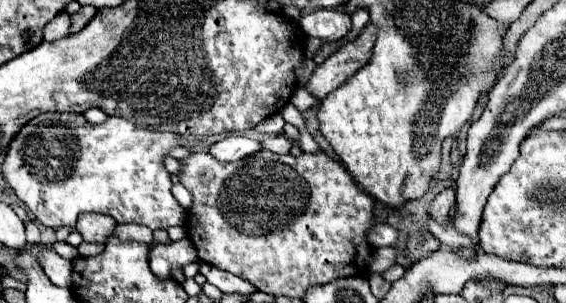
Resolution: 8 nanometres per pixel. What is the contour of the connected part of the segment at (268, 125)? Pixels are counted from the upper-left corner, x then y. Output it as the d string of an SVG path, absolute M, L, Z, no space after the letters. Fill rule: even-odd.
M279 113L279 115L271 115L269 119L263 119L261 123L257 123L257 131L261 131L261 133L281 133L283 125L285 125L285 121Z

